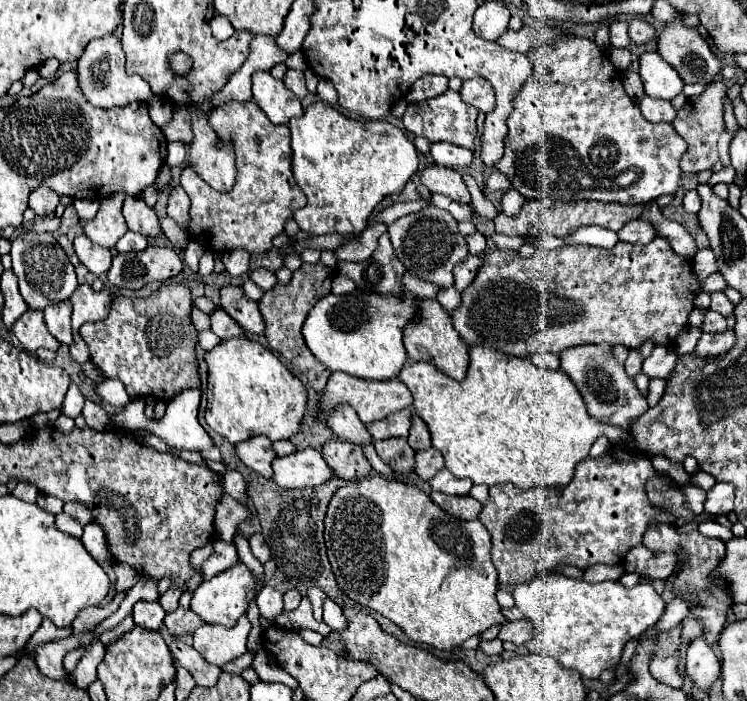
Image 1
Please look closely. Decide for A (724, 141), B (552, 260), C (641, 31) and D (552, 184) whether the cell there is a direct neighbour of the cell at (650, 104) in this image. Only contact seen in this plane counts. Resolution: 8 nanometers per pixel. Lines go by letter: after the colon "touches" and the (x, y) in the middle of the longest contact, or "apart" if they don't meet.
A: apart
B: apart
C: apart
D: touches (648, 119)

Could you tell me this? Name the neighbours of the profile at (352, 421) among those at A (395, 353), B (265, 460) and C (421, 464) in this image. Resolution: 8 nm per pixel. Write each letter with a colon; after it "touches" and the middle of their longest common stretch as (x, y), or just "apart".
A: apart
B: apart
C: apart

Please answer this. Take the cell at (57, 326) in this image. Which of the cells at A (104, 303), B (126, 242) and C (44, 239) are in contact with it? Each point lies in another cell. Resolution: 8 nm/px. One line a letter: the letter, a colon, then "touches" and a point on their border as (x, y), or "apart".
A: touches (71, 315)
B: apart
C: touches (55, 303)

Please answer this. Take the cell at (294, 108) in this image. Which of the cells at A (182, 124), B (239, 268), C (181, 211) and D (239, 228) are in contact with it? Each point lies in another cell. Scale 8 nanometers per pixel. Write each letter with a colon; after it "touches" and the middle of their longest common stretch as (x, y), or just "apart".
A: apart
B: apart
C: apart
D: touches (266, 114)

